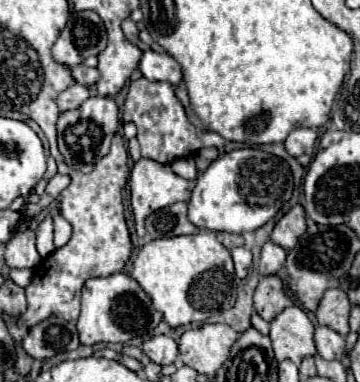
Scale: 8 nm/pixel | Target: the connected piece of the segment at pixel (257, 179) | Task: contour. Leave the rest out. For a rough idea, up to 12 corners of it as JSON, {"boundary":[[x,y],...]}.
{"boundary":[[235,149],[195,181],[189,221],[245,233],[289,201],[289,165]]}

